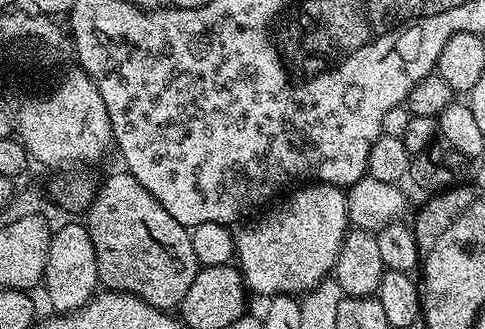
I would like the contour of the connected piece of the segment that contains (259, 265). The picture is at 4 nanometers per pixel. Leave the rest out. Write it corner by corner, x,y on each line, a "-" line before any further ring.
320,182
300,187
303,188
276,215
245,228
241,233
238,232
234,254
237,256
237,266
243,273
243,282
246,283
248,292
255,294
256,291
259,295
265,295
264,297
275,295
299,297
314,290
334,272
343,238
347,236
349,230
344,188

